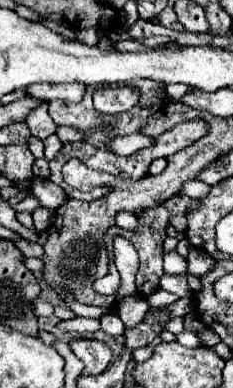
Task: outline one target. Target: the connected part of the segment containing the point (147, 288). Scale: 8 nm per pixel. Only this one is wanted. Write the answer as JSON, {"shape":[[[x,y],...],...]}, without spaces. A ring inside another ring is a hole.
{"shape":[[[173,197],[163,205],[157,205],[153,209],[147,209],[139,215],[139,223],[141,227],[137,231],[123,231],[119,227],[113,227],[111,231],[107,231],[107,241],[111,241],[115,235],[123,235],[125,239],[129,239],[133,243],[133,247],[139,253],[141,265],[139,265],[139,273],[137,273],[137,291],[143,297],[149,297],[151,293],[155,293],[159,289],[159,277],[163,275],[163,239],[165,239],[165,227],[169,225],[169,217],[171,215],[185,215],[191,207],[195,207],[197,199],[189,199],[189,197]]]}

